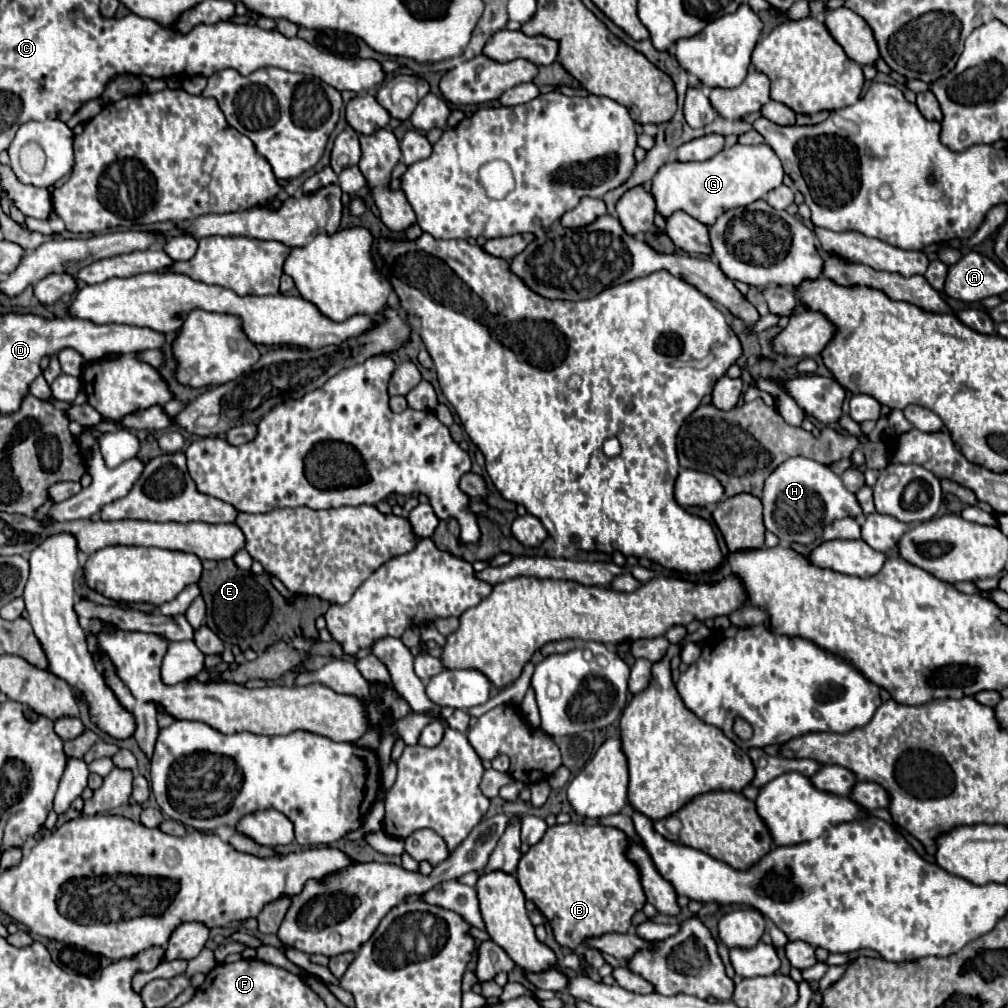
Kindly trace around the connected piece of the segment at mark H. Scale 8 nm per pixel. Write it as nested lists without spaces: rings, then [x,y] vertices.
[[[791,457],[781,463],[765,481],[761,501],[767,531],[777,535],[783,543],[811,545],[823,535],[823,529],[831,521],[863,515],[855,493],[845,489],[839,475],[835,475],[829,467],[805,457]]]

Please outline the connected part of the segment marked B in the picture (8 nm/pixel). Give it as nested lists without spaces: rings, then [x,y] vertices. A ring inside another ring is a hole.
[[[567,823],[549,827],[545,837],[521,857],[517,881],[525,897],[531,899],[551,923],[557,943],[570,950],[575,950],[591,937],[601,937],[605,933],[627,933],[631,917],[647,903],[643,887],[639,885],[639,869],[627,861],[627,835],[601,823]]]

